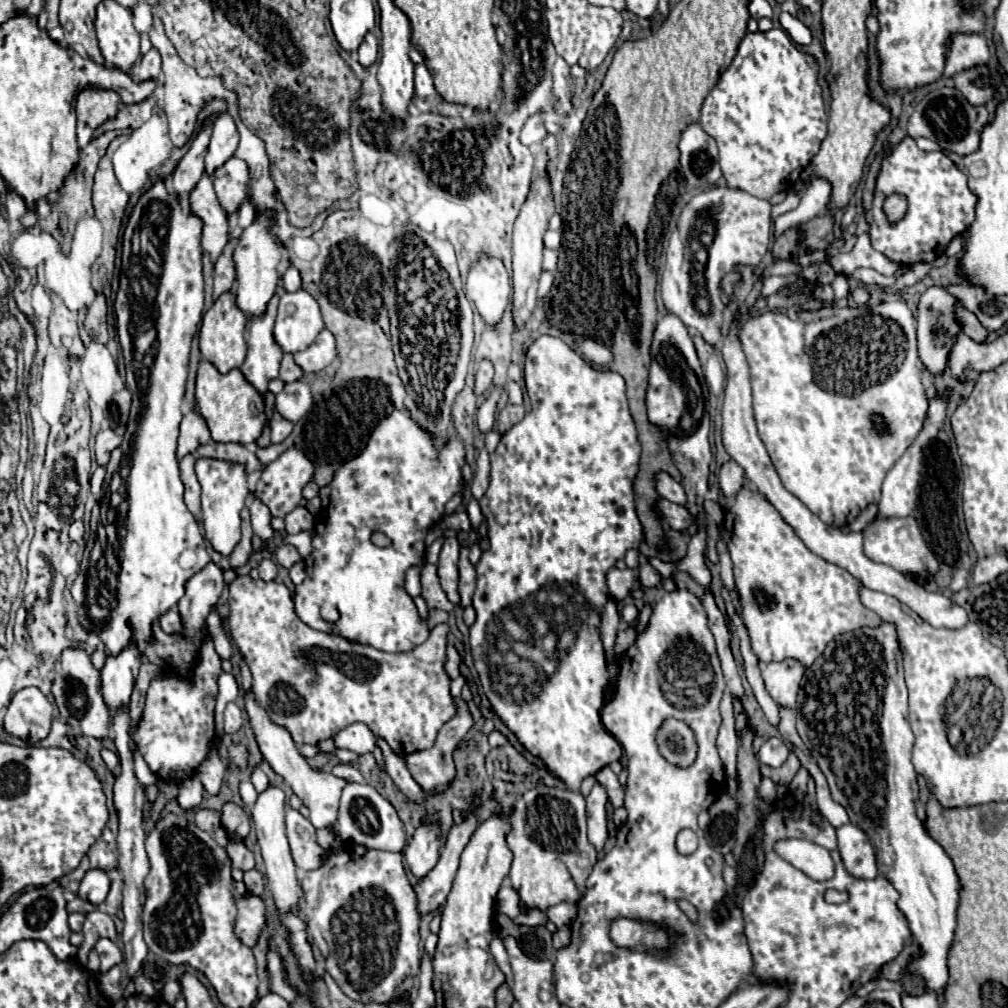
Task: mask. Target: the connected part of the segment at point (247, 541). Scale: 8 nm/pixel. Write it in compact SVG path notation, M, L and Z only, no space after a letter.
M247 509L241 511L241 521L243 521L243 523L241 523L241 533L243 533L243 537L241 537L239 545L235 547L235 551L233 551L231 557L229 557L229 563L231 563L233 569L239 569L239 567L247 565L247 561L249 561L249 557L251 557L251 553L253 553L253 545L251 545L253 531L251 531L251 521L249 521L249 511L247 511Z

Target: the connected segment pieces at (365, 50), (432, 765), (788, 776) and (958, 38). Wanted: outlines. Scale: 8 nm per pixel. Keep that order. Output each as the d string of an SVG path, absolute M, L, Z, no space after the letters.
M367 33L367 37L363 39L359 51L357 51L357 61L363 67L371 67L377 61L377 51L379 51L379 43L375 39L373 33Z
M457 697L455 703L457 703L457 715L441 727L435 745L431 749L427 749L427 751L417 751L417 753L411 753L411 755L405 757L413 779L421 785L421 789L427 795L441 795L451 787L451 783L453 783L453 779L457 775L457 769L455 769L455 763L453 763L453 751L455 751L457 743L467 735L467 731L473 725L473 717L471 717L471 711L469 711L467 703L461 697Z
M791 753L789 759L787 759L787 763L783 763L783 767L773 769L772 767L761 765L760 772L762 776L771 777L775 783L779 783L783 787L789 787L791 781L793 781L793 777L795 777L795 773L799 771L799 767L801 767L799 759Z
M959 33L955 35L947 63L945 63L945 77L951 77L963 69L981 65L989 61L989 47L983 33Z

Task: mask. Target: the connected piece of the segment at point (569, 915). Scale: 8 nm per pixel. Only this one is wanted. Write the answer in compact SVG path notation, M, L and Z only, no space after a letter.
M557 903L557 905L549 907L547 913L549 913L551 923L555 923L557 927L563 927L563 925L569 925L575 919L577 905L575 903Z

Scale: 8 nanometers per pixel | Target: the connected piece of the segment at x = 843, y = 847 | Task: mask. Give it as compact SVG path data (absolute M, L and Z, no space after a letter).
M853 823L839 827L837 839L839 839L841 859L845 863L845 869L851 875L861 877L861 879L877 877L879 869L875 867L875 851L873 851L867 835L863 835L863 831L859 831L859 827L855 827Z

